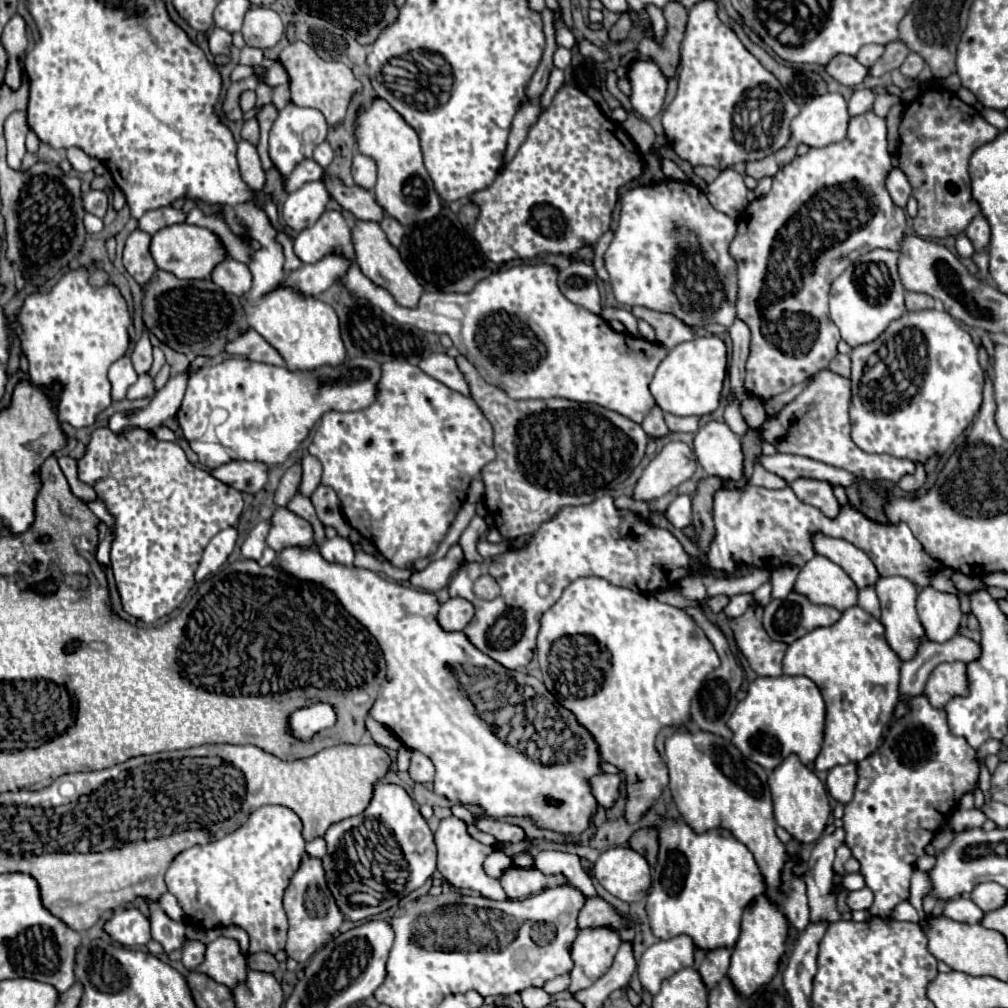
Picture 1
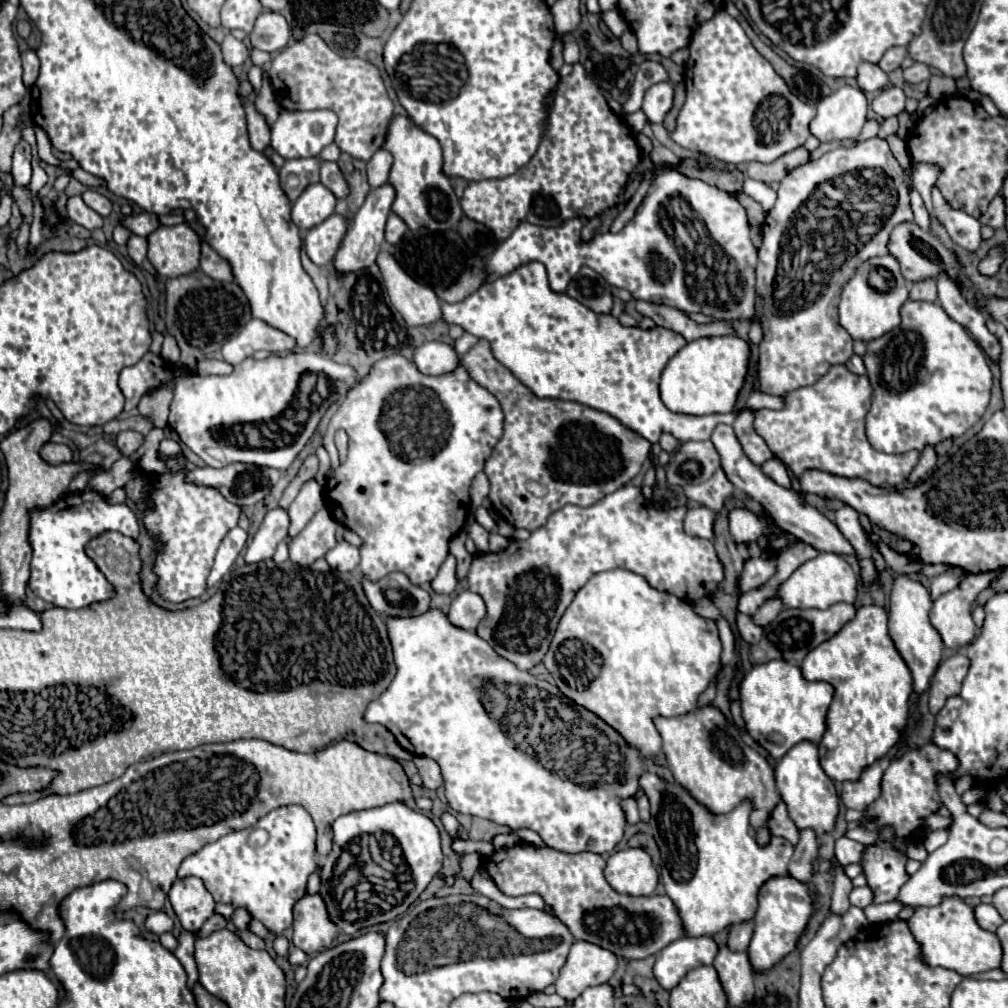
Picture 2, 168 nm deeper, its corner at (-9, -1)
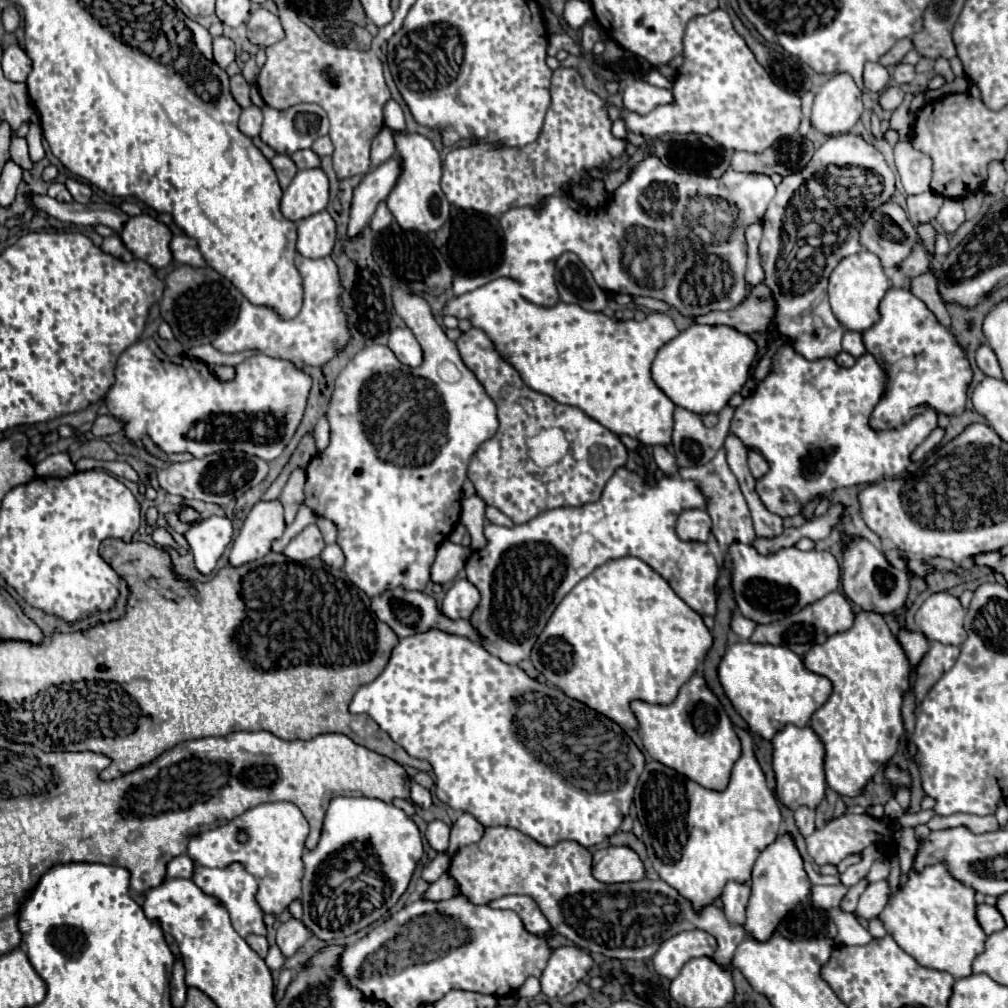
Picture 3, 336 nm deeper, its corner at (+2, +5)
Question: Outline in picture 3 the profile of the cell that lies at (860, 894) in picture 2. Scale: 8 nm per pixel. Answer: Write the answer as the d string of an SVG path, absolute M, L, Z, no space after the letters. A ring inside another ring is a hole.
M839 884L839 886L811 886L811 900L815 906L819 906L823 910L831 910L831 908L839 906L845 892L847 892L847 888L843 884Z

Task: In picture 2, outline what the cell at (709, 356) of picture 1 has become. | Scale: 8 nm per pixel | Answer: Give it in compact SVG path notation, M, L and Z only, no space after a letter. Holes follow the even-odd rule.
M736 334L718 338L700 338L688 342L676 356L670 358L662 372L660 394L662 402L678 414L704 416L704 414L726 414L734 410L738 392L744 384L748 370L748 344Z

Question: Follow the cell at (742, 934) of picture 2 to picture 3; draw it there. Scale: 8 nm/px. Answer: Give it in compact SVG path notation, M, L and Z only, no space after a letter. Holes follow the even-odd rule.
M727 882L721 892L721 904L731 924L743 924L745 922L745 908L747 900L751 896L749 882Z

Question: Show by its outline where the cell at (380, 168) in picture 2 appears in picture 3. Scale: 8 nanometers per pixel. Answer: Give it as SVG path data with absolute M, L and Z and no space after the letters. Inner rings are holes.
M381 128L381 132L375 136L373 146L371 146L371 162L373 168L377 168L379 164L387 162L393 154L395 154L395 130L391 128Z

